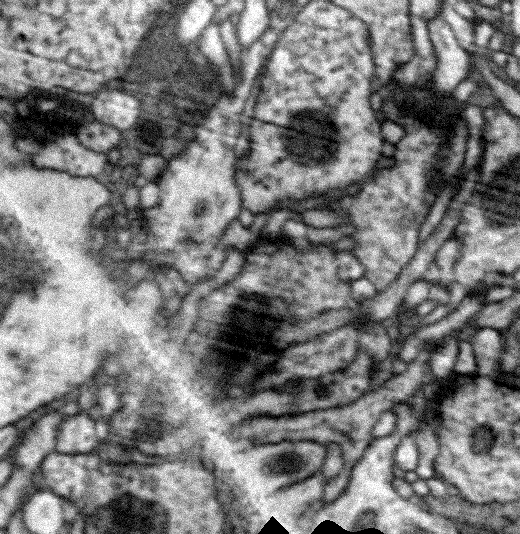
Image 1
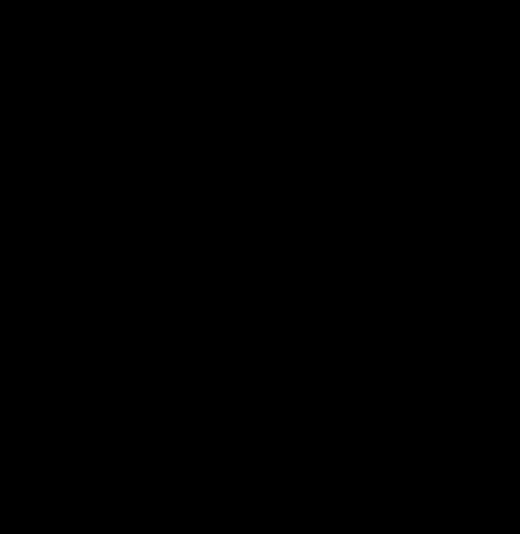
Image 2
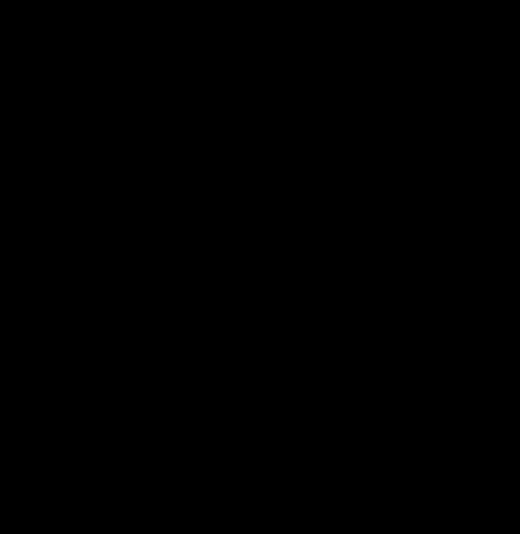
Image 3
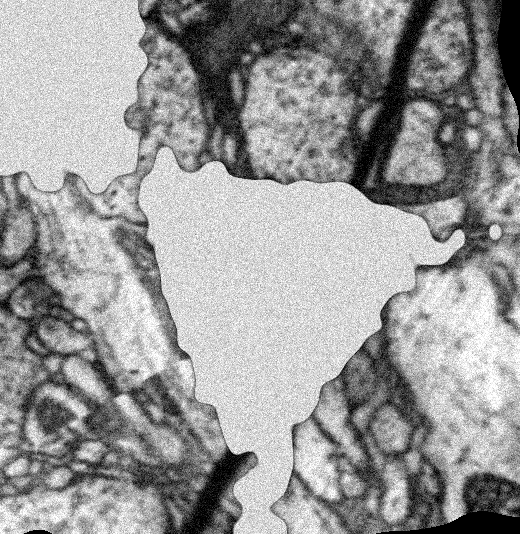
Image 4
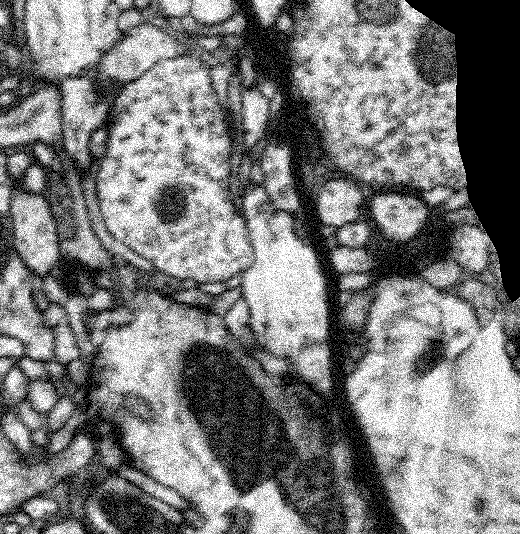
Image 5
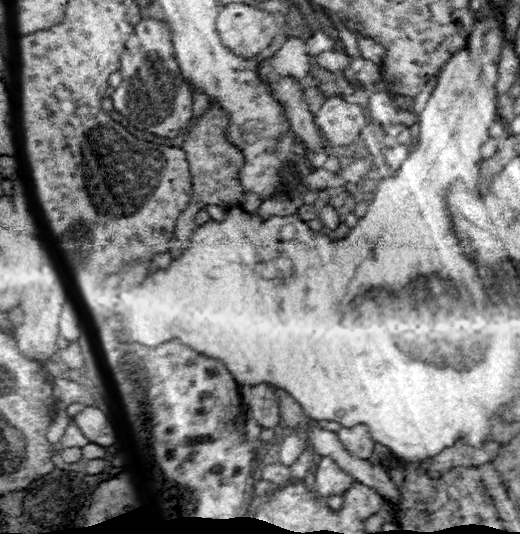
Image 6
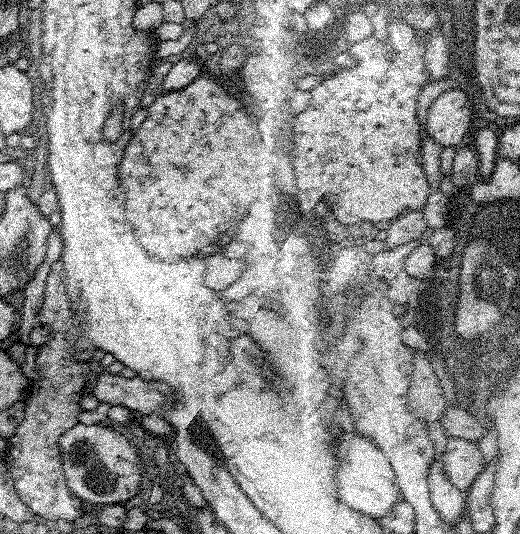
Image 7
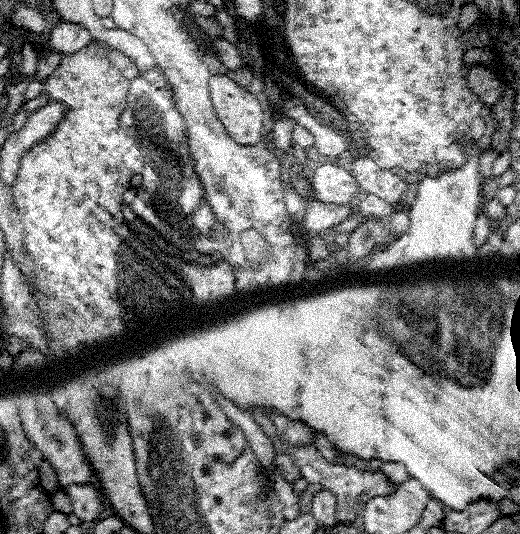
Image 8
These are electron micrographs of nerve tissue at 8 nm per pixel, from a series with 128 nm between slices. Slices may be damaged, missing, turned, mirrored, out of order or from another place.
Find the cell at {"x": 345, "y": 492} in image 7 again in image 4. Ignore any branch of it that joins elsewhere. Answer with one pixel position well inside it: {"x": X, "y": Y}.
{"x": 312, "y": 457}

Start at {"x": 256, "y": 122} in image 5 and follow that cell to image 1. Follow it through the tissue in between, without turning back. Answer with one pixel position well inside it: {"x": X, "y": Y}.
{"x": 252, "y": 21}

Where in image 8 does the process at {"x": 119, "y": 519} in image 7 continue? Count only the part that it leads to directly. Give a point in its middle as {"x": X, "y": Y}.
{"x": 86, "y": 501}

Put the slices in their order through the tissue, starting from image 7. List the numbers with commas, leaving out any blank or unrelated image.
7, 4, 5, 1, 8, 6

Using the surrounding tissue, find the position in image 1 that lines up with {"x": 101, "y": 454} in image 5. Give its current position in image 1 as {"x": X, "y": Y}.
{"x": 350, "y": 399}

